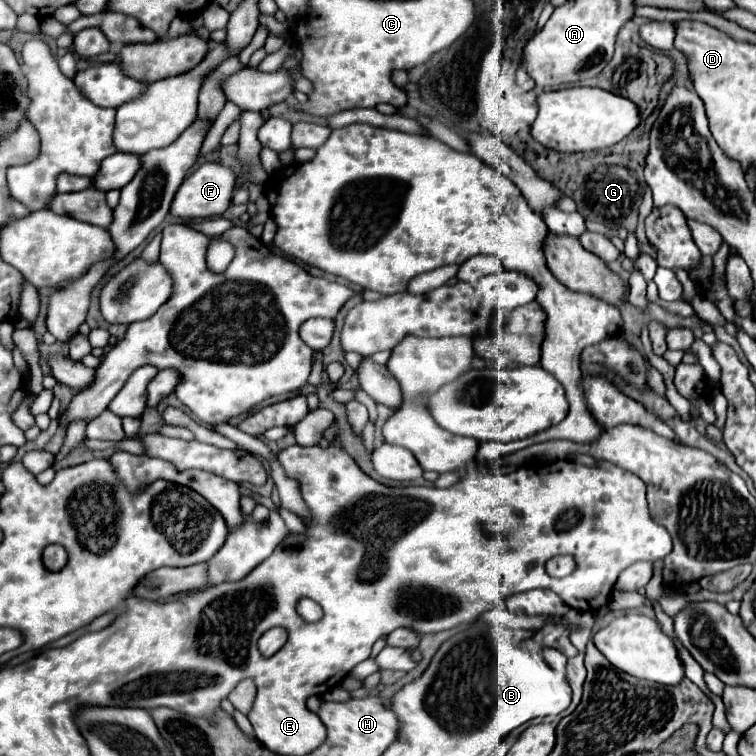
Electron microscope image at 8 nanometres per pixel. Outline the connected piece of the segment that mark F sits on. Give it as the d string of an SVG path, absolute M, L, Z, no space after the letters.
M206 162L196 172L192 172L182 186L178 188L170 214L180 218L212 218L224 214L232 204L232 192L236 188L236 174L232 168L218 164L218 162Z

